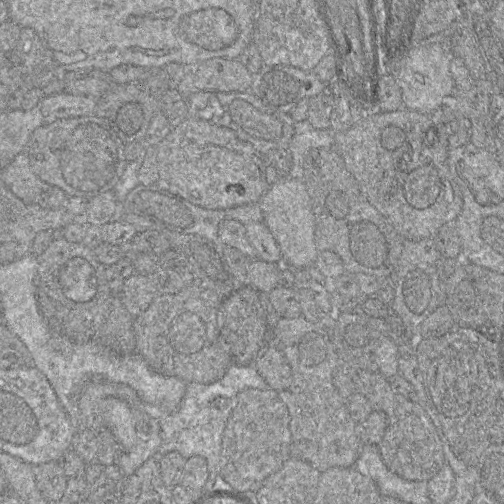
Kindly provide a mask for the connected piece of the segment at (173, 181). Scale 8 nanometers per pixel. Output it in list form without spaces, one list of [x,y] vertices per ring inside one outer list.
[[[185,118],[174,124],[156,148],[158,180],[155,184],[199,207],[219,210],[255,203],[269,187],[266,181],[266,156],[250,143],[239,139],[233,130],[206,120]]]

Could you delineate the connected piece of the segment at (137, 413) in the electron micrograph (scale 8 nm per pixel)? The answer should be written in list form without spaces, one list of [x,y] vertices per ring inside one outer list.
[[[114,397],[103,399],[99,403],[99,412],[103,428],[108,429],[118,442],[119,454],[114,464],[118,465],[124,478],[131,476],[150,457],[159,457],[161,430],[156,419]]]

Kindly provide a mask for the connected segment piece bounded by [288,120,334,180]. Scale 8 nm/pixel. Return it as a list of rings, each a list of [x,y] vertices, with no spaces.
[[[308,120],[295,122],[294,135],[288,147],[293,159],[289,177],[303,180],[305,155],[315,148],[334,148],[334,132],[316,129]]]

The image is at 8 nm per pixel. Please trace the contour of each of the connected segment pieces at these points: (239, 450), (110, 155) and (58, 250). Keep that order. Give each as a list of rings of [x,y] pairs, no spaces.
[[[245,389],[237,395],[236,405],[223,433],[219,475],[236,492],[244,494],[246,491],[257,492],[263,482],[291,457],[291,444],[290,416],[278,392],[273,389]]]
[[[96,115],[58,119],[36,128],[28,141],[32,171],[44,182],[62,189],[68,197],[93,198],[113,190],[126,164],[125,144],[104,118]]]
[[[65,238],[54,239],[48,248],[37,256],[37,262],[36,301],[50,332],[76,344],[95,339],[110,310],[112,297],[116,294],[113,294],[107,284],[105,266],[97,260],[94,248],[89,248],[82,243],[72,243]]]

